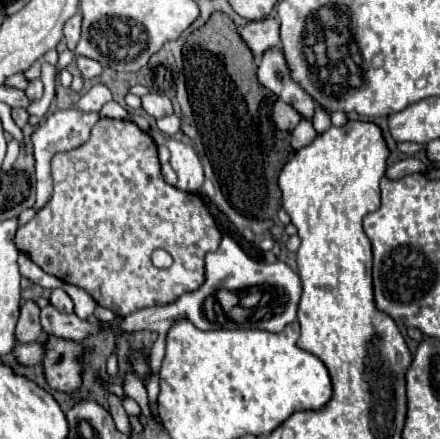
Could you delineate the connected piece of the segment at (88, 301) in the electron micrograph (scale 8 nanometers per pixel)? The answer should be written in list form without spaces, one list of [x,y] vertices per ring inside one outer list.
[[[69,283],[63,285],[63,291],[73,299],[75,315],[79,319],[87,319],[93,313],[93,297],[87,291],[83,291],[83,289],[75,287],[75,285],[69,285]]]

